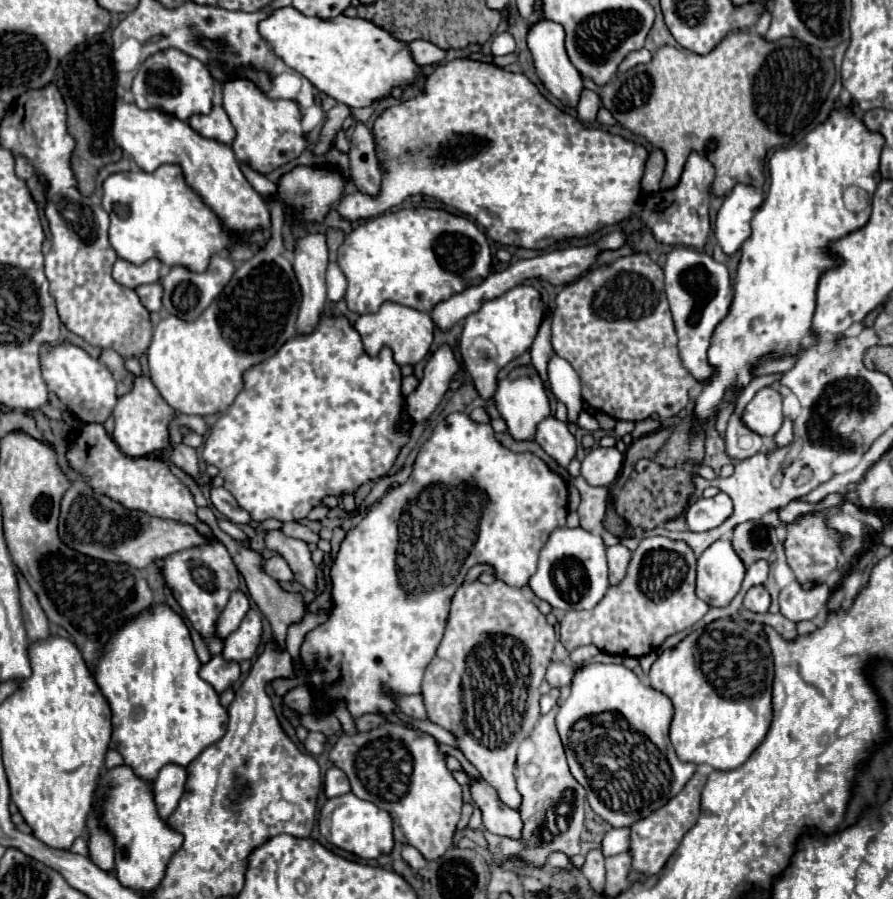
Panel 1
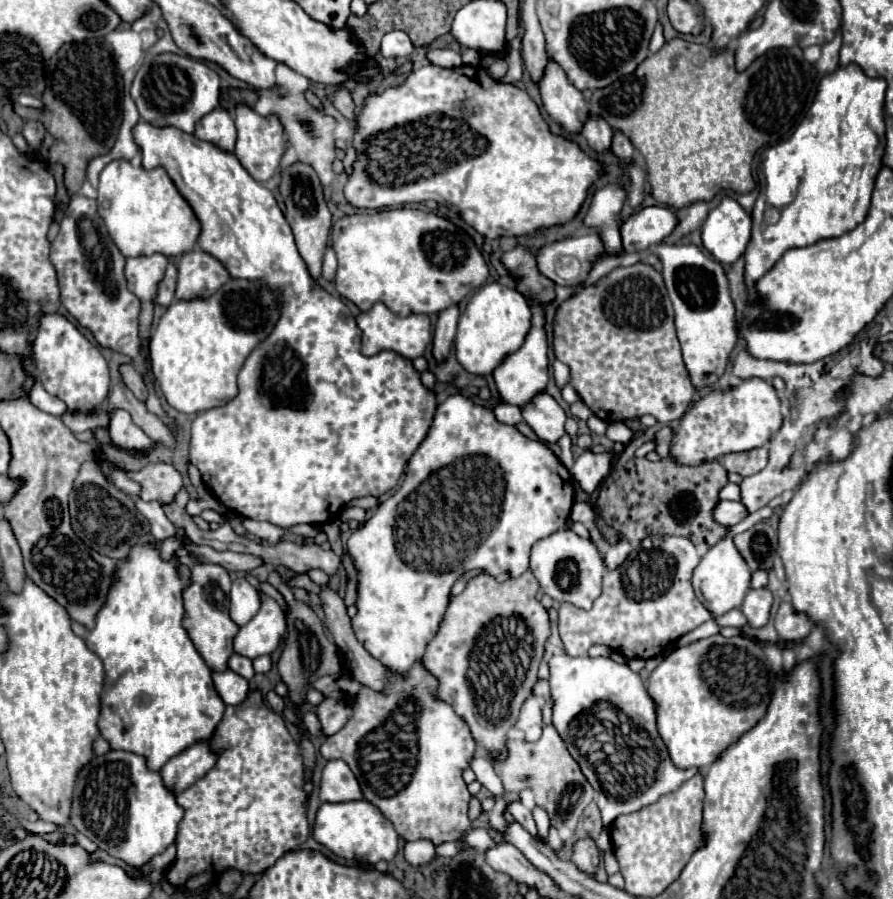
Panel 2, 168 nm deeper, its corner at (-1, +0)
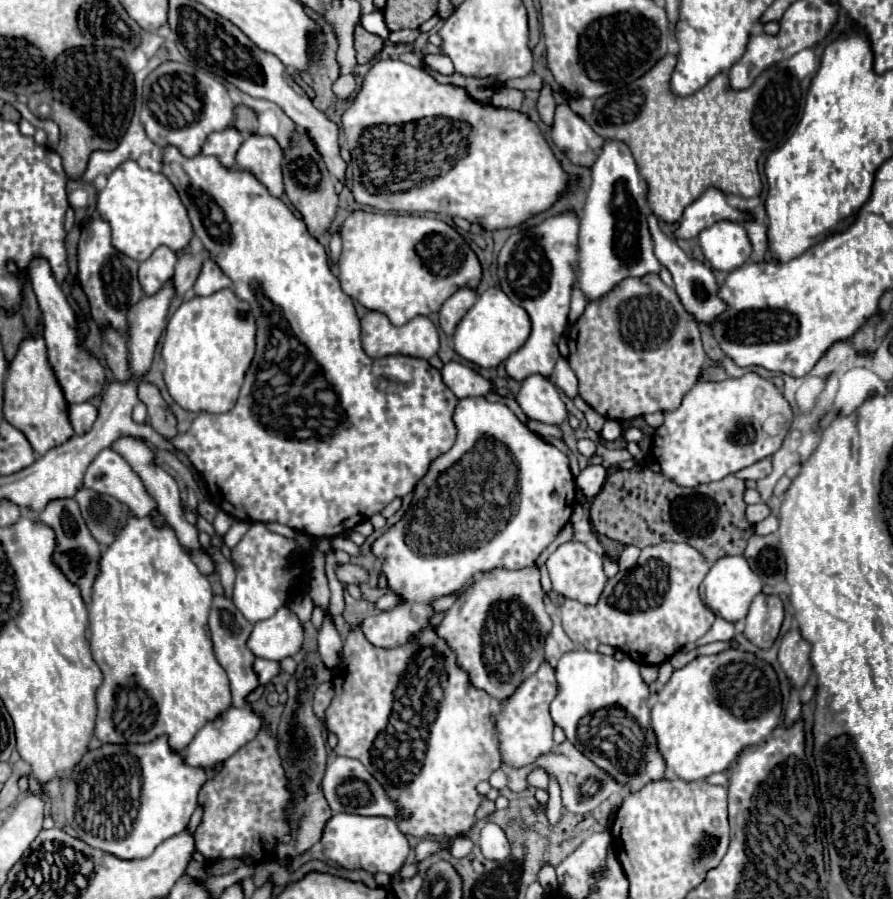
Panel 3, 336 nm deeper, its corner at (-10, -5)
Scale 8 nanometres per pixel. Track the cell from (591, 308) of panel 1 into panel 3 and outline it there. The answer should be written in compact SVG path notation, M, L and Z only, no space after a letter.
M658 274L648 278L628 278L620 290L612 290L600 302L588 302L584 314L568 334L568 362L578 378L578 394L598 414L608 420L630 420L648 412L676 410L680 398L696 384L706 360L696 320L684 310L680 298Z

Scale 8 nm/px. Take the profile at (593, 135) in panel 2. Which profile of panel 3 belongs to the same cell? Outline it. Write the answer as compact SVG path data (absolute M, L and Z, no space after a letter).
M604 142L598 160L592 166L592 186L580 218L578 234L578 274L574 286L588 302L600 300L626 278L658 274L660 262L654 256L654 242L648 230L646 200L648 184L638 172L632 152L624 142Z

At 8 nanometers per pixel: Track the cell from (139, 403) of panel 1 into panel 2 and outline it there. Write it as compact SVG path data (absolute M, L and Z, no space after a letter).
M117 409L111 423L109 423L109 433L111 433L111 441L131 453L143 453L149 451L153 447L153 441L143 433L143 429L139 429L129 412L125 409Z

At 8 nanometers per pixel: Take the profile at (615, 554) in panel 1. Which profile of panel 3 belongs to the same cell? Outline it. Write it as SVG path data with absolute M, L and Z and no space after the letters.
M624 546L624 552L620 554L620 560L618 560L620 570L626 570L632 564L636 564L638 556L640 556L640 548L636 548L636 546Z

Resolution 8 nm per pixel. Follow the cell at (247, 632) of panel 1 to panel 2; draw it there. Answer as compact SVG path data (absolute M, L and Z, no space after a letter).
M247 574L246 579L259 591L261 609L247 625L239 629L233 639L233 649L243 657L255 659L259 655L269 655L279 647L285 633L285 611L273 597L261 591L260 583L254 576Z

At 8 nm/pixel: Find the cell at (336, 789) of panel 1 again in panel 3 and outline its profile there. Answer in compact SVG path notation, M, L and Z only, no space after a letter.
M336 756L328 768L326 768L326 776L322 782L324 788L324 796L332 814L360 814L360 816L384 816L384 818L398 818L400 816L400 806L398 802L394 802L384 786L364 768L364 764L360 760L354 758L346 758L346 756Z

